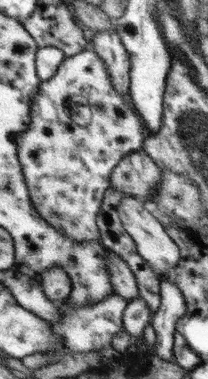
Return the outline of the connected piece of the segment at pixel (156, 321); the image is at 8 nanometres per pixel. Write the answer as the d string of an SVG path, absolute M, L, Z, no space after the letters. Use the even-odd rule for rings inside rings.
M159 276L161 304L151 318L150 324L156 332L156 356L162 360L173 360L174 332L178 321L185 316L187 304L181 288L168 276Z

